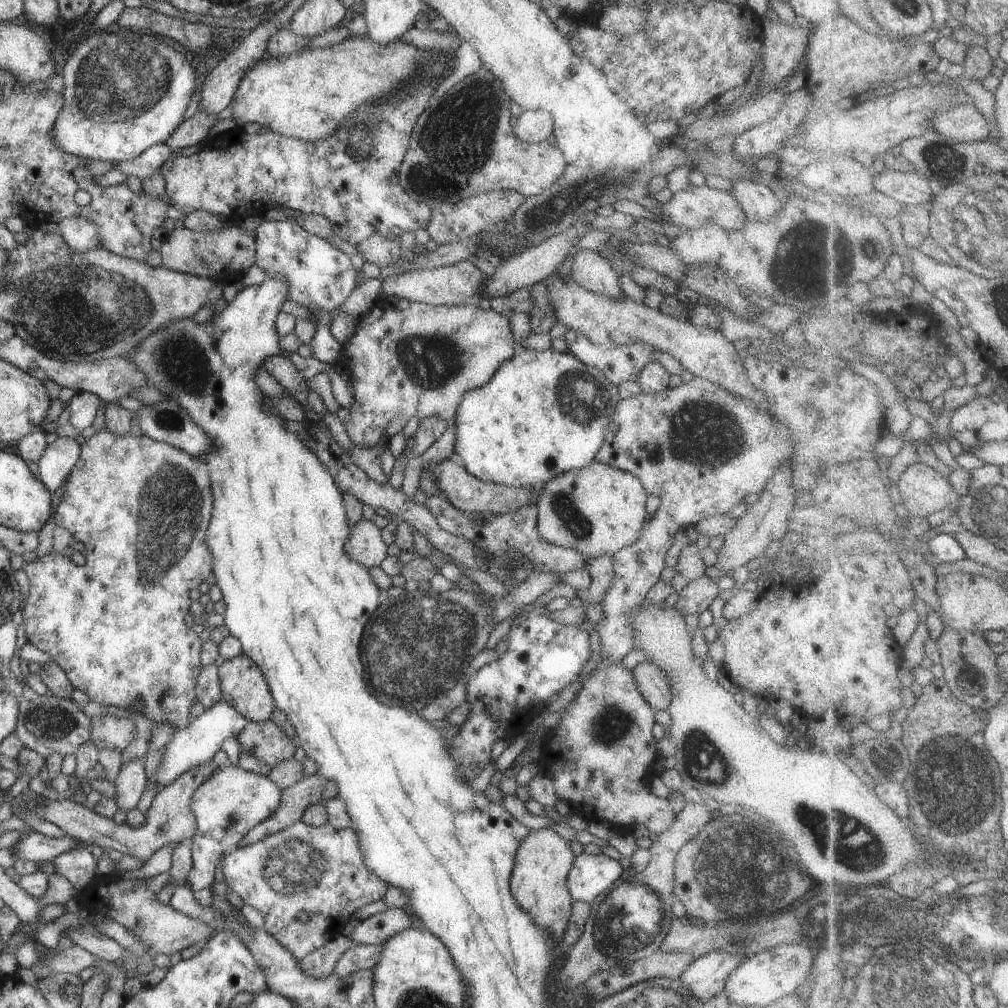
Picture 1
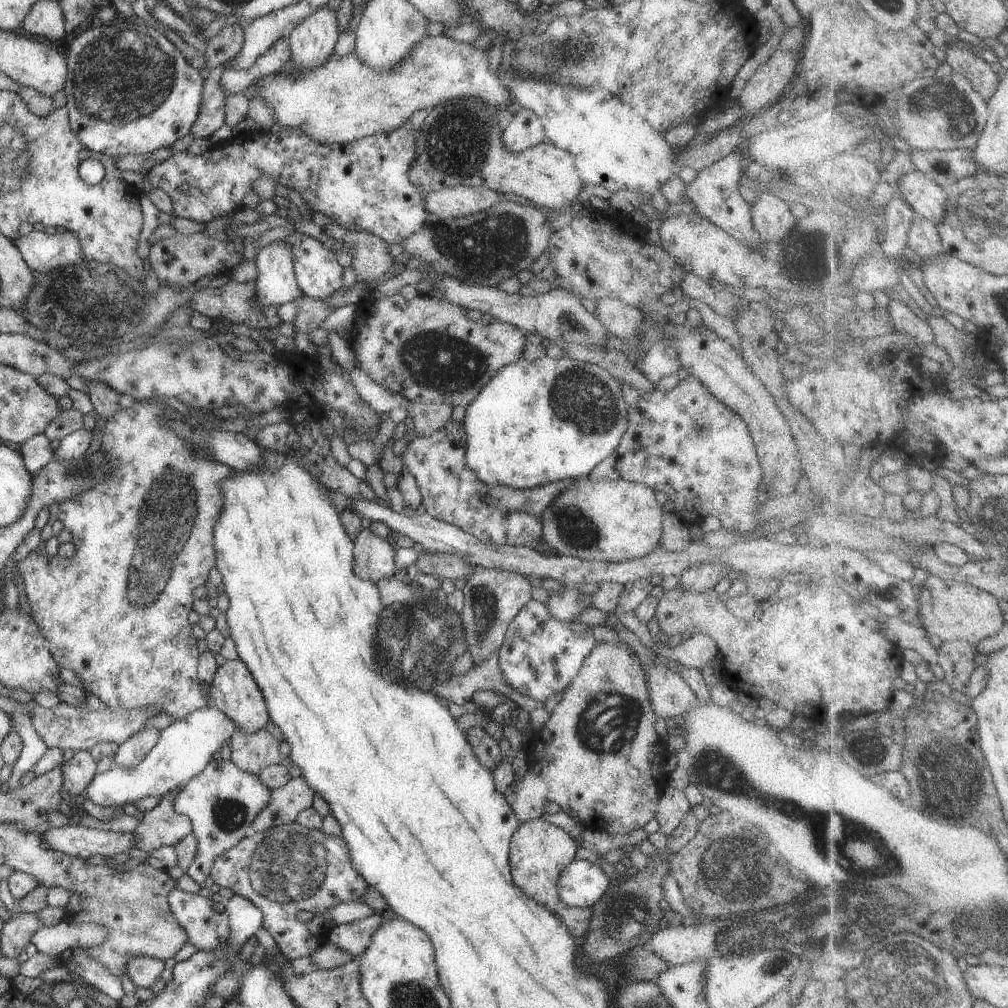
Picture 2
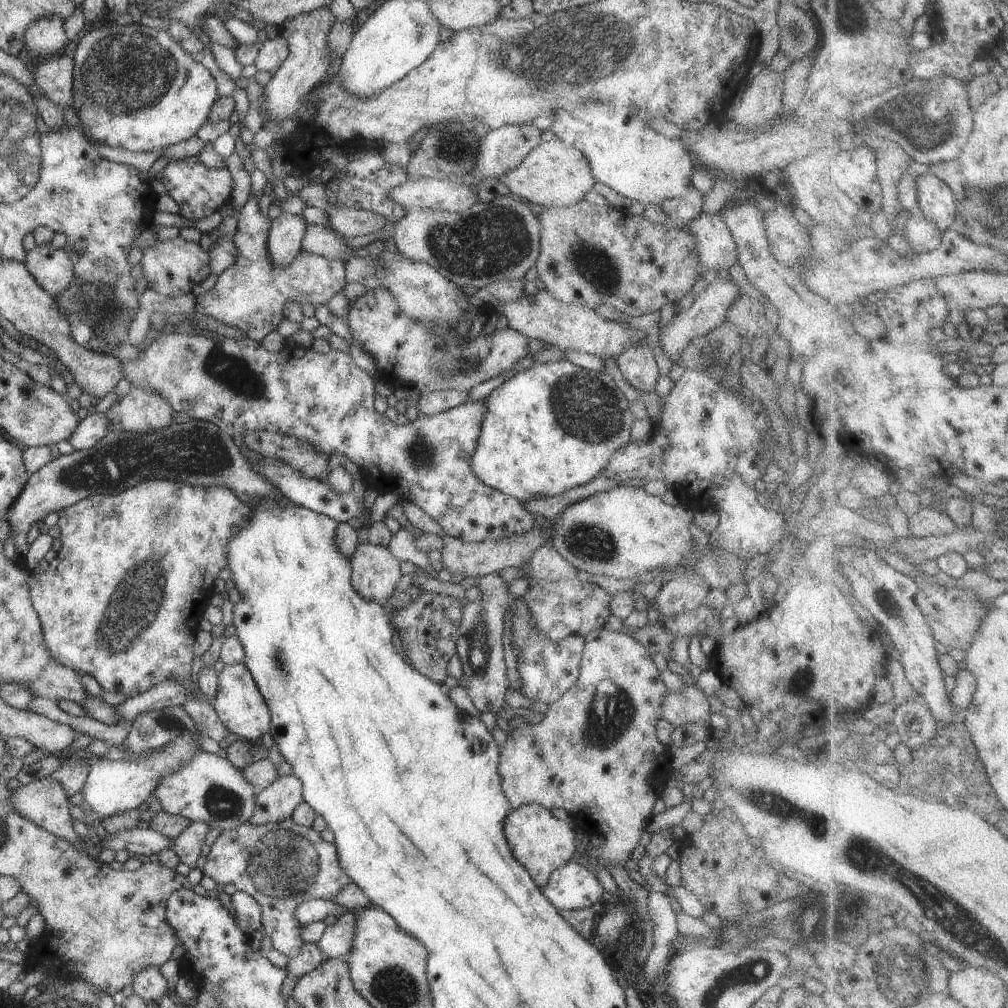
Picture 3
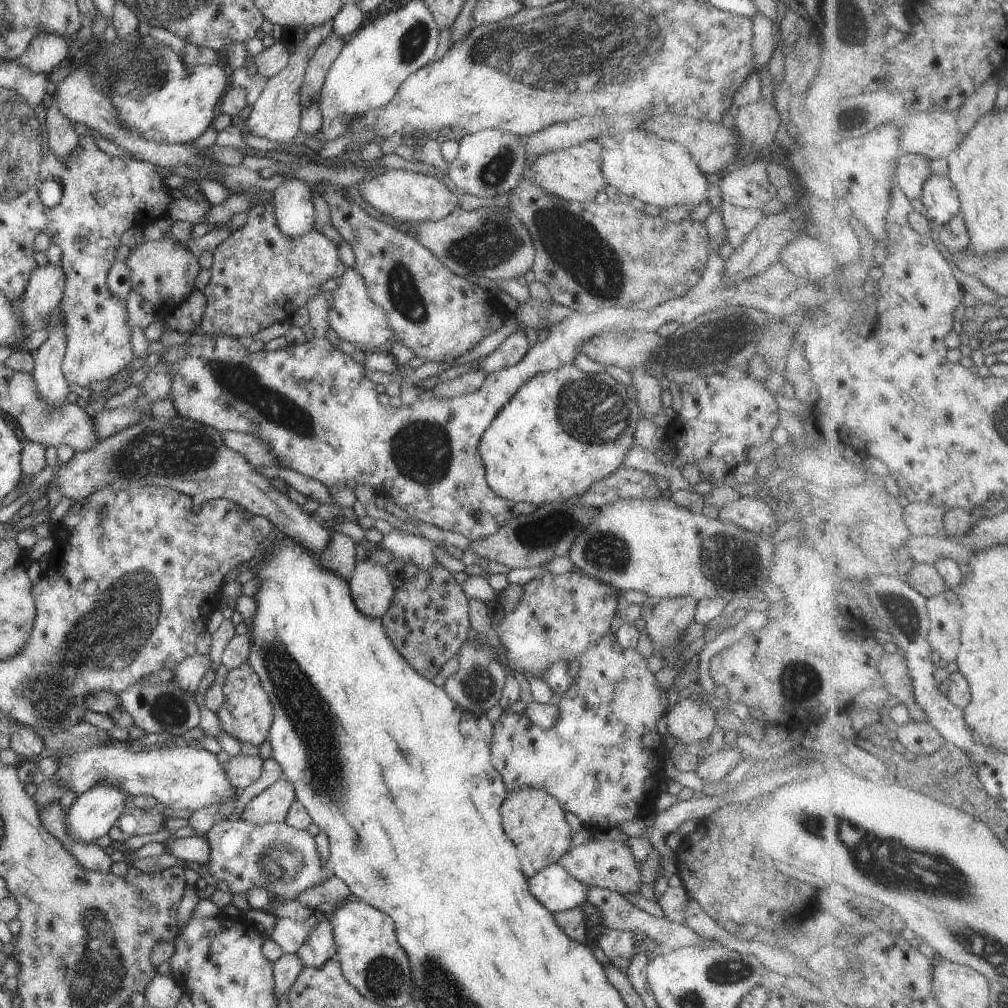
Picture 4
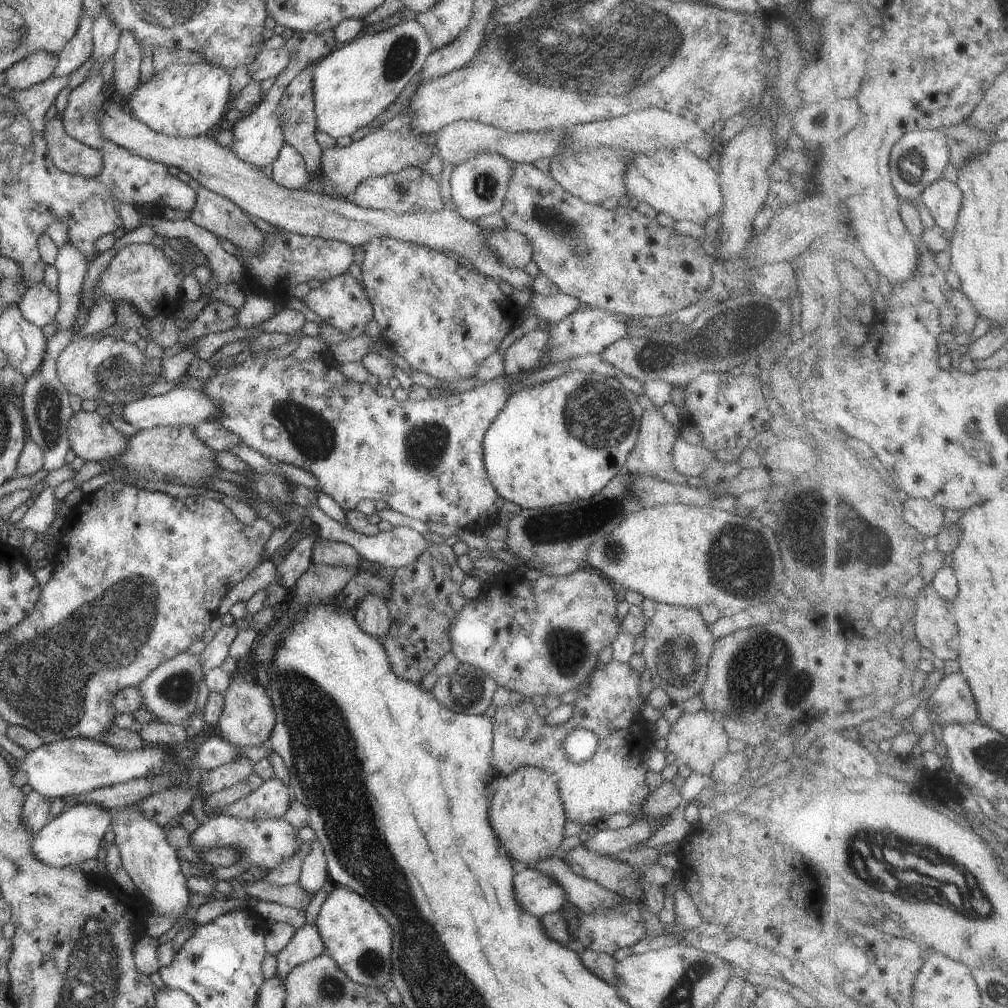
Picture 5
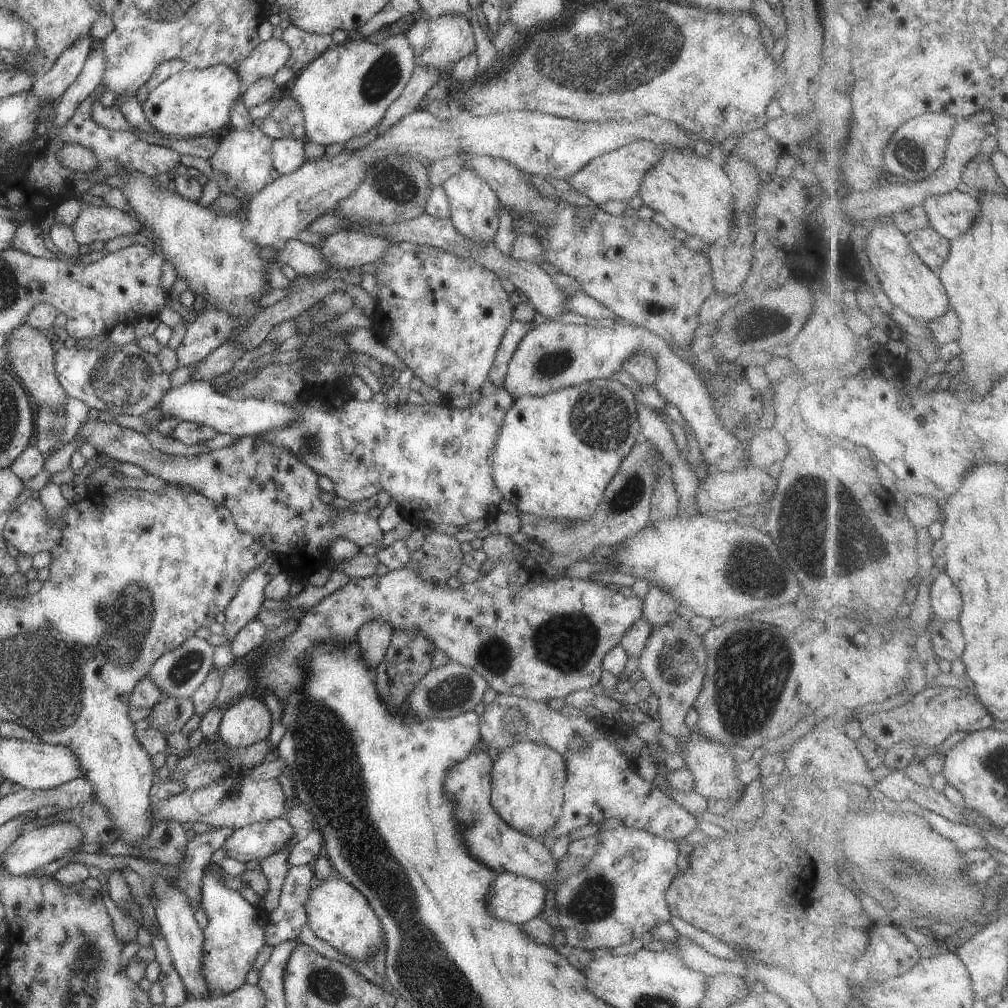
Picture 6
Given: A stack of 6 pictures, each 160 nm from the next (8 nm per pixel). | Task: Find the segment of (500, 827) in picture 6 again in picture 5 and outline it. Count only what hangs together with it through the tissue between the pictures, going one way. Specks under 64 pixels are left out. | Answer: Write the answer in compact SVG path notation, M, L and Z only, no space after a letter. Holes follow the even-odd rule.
M557 855L549 859L542 859L537 865L519 865L519 861L516 860L512 860L512 862L516 862L518 866L523 868L538 869L546 873L564 889L567 900L570 901L574 907L577 906L582 910L583 913L592 912L592 910L596 910L596 908L610 908L610 906L616 902L616 898L620 897L614 896L613 891L604 889L598 882L588 880L588 878L584 878L584 876L578 876L578 874L574 873L573 870L571 871Z

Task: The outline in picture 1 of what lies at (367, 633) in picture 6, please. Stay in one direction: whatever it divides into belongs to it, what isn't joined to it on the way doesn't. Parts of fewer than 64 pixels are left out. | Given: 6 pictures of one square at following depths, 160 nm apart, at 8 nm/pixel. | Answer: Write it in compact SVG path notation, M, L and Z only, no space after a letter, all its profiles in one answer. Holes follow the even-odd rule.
M360 519L347 536L344 550L350 560L363 564L367 569L379 566L388 555L388 545L384 542L381 529L374 521Z

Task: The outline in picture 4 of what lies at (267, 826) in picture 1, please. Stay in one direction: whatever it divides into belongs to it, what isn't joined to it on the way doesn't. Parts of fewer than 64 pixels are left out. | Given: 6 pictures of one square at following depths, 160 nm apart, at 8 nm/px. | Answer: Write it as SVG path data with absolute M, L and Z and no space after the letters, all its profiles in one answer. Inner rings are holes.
M280 778L246 803L241 819L255 825L281 823L286 820L296 798L294 785L288 779Z

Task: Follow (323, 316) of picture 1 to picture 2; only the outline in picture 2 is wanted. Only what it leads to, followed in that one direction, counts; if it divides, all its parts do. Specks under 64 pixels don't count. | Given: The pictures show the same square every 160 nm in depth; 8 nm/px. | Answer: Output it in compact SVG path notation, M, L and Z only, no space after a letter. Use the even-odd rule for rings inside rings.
M299 231L292 232L283 242L291 248L297 283L304 295L327 299L343 286L344 267L321 242Z

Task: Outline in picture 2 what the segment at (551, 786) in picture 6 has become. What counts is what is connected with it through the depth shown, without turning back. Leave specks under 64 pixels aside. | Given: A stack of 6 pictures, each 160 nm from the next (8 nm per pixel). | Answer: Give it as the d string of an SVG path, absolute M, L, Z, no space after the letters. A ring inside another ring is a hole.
M542 818L523 822L512 835L509 856L512 866L512 878L514 884L530 898L543 905L554 914L558 914L561 900L557 889L559 876L563 868L566 868L574 860L576 851L580 851L574 838L552 824L548 824Z

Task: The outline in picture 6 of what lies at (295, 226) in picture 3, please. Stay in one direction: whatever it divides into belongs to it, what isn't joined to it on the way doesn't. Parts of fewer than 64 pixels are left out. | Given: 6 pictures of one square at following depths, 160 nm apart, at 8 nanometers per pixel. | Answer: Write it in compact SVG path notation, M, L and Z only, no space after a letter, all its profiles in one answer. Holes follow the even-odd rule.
M293 137L273 140L270 152L273 168L281 175L290 174L305 164L305 142Z

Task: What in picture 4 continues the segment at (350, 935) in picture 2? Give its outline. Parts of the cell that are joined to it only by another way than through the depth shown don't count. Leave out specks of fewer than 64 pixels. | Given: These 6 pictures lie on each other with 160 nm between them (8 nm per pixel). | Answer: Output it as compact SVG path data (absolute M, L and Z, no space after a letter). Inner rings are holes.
M330 921L319 922L319 925L306 938L306 942L296 952L306 967L318 968L336 953L337 944Z

